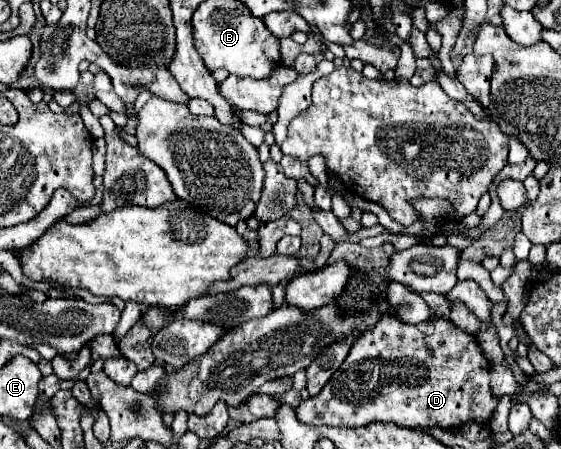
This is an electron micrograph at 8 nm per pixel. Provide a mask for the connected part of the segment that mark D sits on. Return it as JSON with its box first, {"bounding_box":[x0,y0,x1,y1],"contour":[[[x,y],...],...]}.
{"bounding_box":[297,313,499,429],"contour":[[[385,313],[385,315],[379,317],[379,321],[373,325],[373,329],[363,331],[363,333],[355,339],[355,343],[353,343],[353,347],[351,347],[347,359],[343,361],[341,369],[337,369],[337,373],[333,373],[333,377],[327,381],[325,389],[321,389],[321,393],[319,393],[317,397],[309,397],[309,399],[305,399],[305,401],[297,407],[297,417],[299,417],[299,421],[303,421],[303,423],[307,423],[307,425],[331,425],[331,427],[363,427],[363,425],[369,425],[369,423],[373,423],[373,421],[383,421],[383,423],[393,421],[395,425],[399,425],[399,427],[409,427],[409,429],[413,429],[413,427],[459,429],[459,427],[463,427],[465,423],[471,423],[471,421],[475,421],[475,423],[485,423],[485,421],[491,419],[491,415],[493,415],[493,411],[495,411],[495,407],[497,407],[497,403],[499,403],[499,397],[495,397],[493,391],[491,391],[489,373],[491,373],[491,363],[487,361],[487,357],[483,355],[481,347],[477,345],[477,339],[475,339],[473,335],[461,331],[459,327],[455,327],[453,321],[431,317],[429,321],[411,325],[411,323],[401,321],[401,319],[395,317],[395,315]]]}

